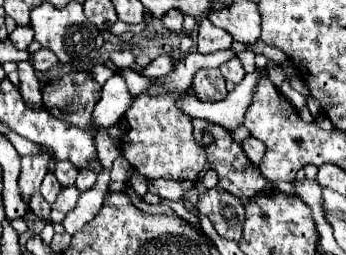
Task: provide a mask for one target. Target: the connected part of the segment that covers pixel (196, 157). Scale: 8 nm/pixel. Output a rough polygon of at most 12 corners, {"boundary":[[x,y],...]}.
{"boundary":[[181,95],[137,97],[125,158],[147,179],[207,167]]}

